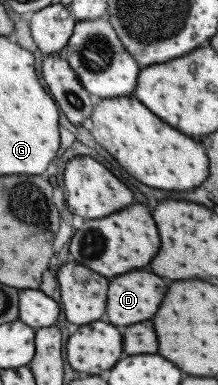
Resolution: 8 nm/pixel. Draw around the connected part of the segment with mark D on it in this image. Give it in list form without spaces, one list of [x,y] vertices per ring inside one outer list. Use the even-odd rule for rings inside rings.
[[[146,271],[118,275],[108,283],[106,319],[112,325],[130,325],[150,319],[166,291],[166,283]]]

